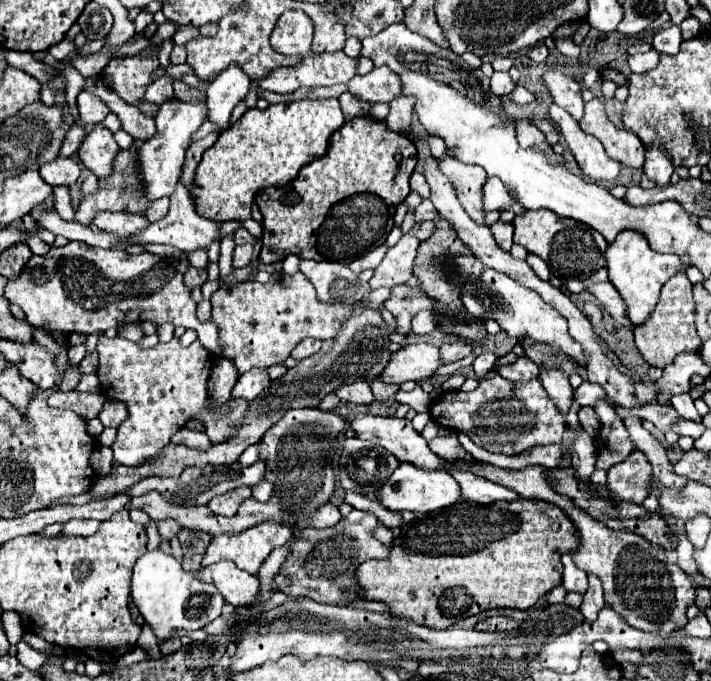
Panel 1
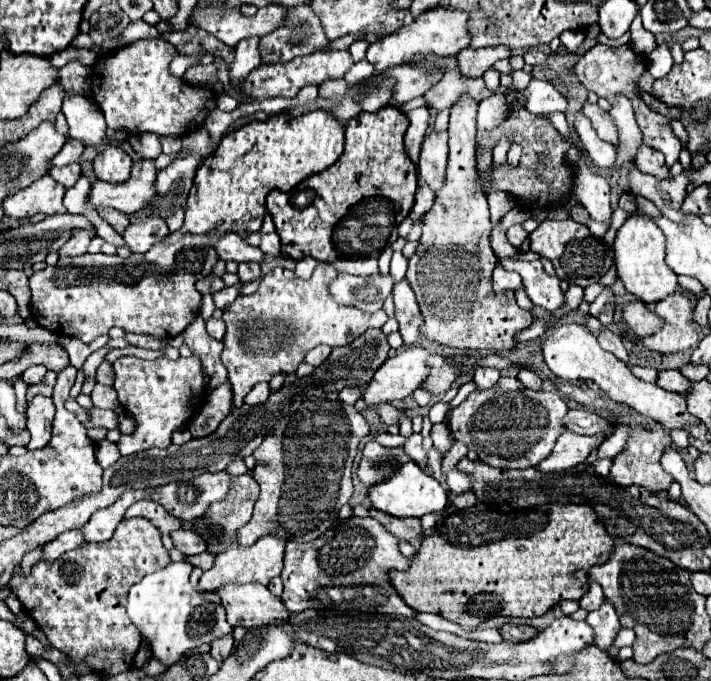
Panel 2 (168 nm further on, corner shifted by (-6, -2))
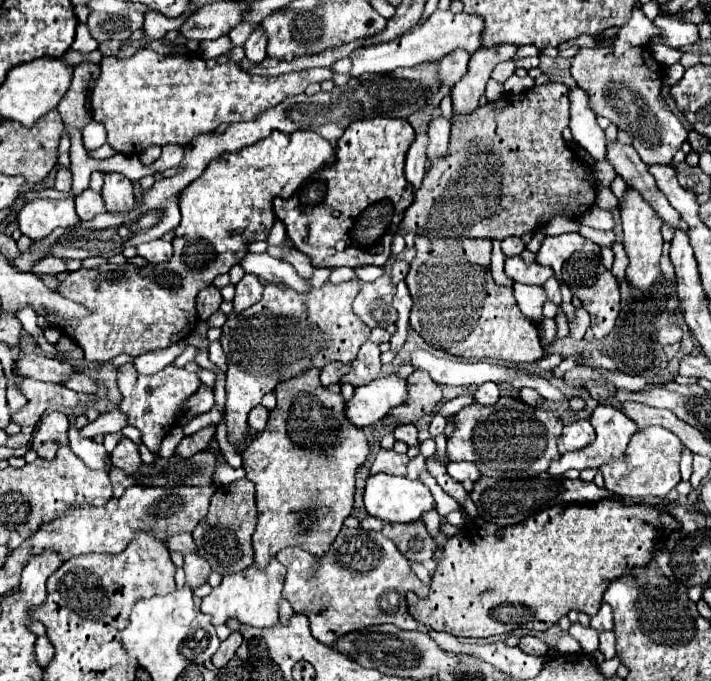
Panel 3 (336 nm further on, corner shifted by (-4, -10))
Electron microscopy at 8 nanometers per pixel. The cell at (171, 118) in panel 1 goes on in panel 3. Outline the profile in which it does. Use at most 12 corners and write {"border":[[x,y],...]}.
{"border":[[82,191],[76,213],[82,221],[106,211],[100,193]]}

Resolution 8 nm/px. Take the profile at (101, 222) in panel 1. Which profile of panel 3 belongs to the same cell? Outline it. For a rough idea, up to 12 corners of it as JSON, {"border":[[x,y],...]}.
{"border":[[162,239],[136,247],[150,263],[168,263],[172,243]]}

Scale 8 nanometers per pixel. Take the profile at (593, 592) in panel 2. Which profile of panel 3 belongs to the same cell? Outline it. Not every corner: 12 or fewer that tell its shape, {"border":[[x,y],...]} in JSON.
{"border":[[602,603],[600,611],[590,619],[592,629],[610,631],[612,607]]}

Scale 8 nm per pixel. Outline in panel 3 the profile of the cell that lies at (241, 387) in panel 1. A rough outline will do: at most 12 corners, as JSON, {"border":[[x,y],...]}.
{"border":[[258,405],[248,421],[256,433],[262,433],[268,421],[268,409]]}

